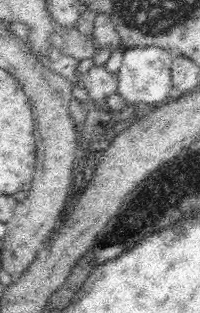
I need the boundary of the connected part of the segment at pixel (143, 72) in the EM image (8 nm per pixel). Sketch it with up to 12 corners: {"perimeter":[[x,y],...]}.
{"perimeter":[[157,46],[127,47],[117,94],[147,109],[174,93],[173,57]]}

